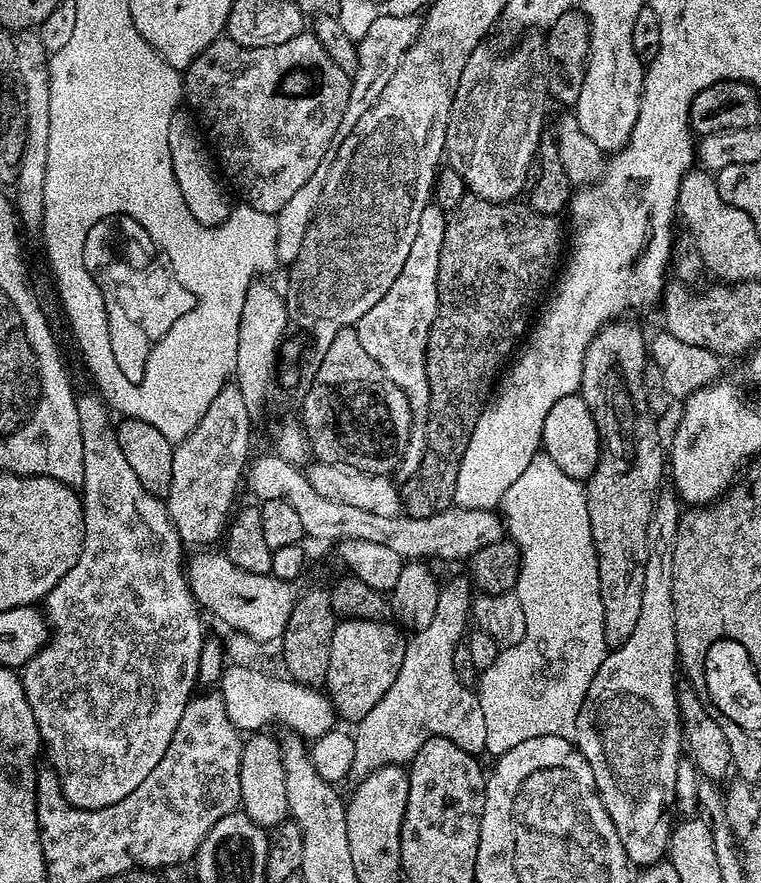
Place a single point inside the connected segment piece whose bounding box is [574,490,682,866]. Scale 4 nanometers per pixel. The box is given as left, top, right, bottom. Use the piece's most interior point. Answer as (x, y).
(629, 729)

